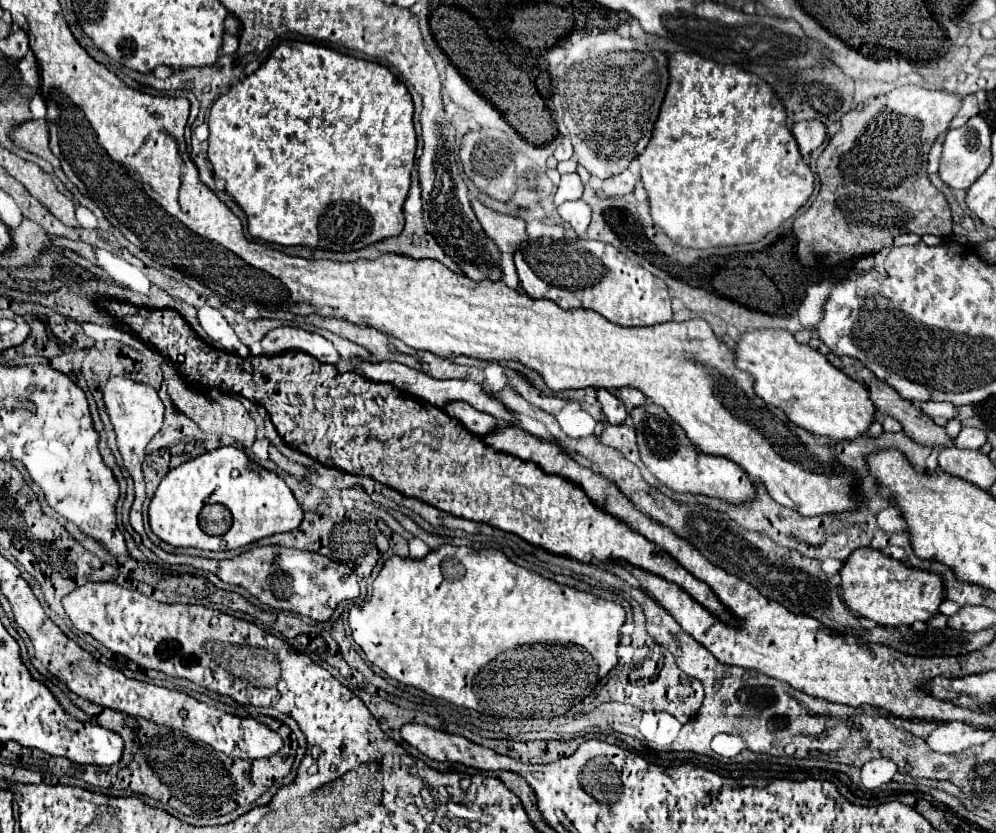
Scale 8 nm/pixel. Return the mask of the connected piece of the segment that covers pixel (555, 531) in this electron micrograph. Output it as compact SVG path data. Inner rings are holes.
M101 299L99 303L103 309L115 315L119 323L127 325L137 337L147 341L163 357L171 359L181 371L181 375L185 375L195 385L199 383L201 387L217 387L229 393L241 393L243 397L255 401L257 405L263 405L269 411L277 433L293 449L299 449L311 455L323 465L337 467L355 475L371 477L399 491L401 495L417 497L451 515L457 515L469 521L481 521L491 527L503 529L507 533L515 533L527 543L541 547L551 555L569 557L579 563L591 563L593 557L603 565L607 565L609 561L627 561L629 565L633 563L633 567L651 571L653 575L679 585L685 593L689 593L719 621L727 625L735 623L735 617L725 609L721 599L711 591L707 583L693 577L669 553L665 553L655 543L645 539L633 527L625 525L615 515L605 513L603 509L593 505L591 499L585 497L585 491L577 487L573 481L563 479L561 475L545 475L541 469L537 469L535 463L517 459L509 453L495 451L493 447L481 443L477 435L473 435L471 431L465 431L465 427L457 419L449 419L449 415L443 409L433 407L423 399L417 399L407 391L401 391L389 383L375 383L355 371L339 373L337 367L319 363L319 359L313 359L311 355L301 355L297 351L285 353L285 355L273 355L273 357L251 355L249 359L243 359L235 353L219 351L207 345L189 327L189 323L181 319L181 315L179 317L175 315L175 311L149 311L149 309L131 307L127 303L113 301L113 299L111 301Z

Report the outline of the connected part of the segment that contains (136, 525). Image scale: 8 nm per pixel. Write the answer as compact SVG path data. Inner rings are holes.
M111 377L103 387L103 403L105 403L107 415L111 419L111 425L115 429L115 435L117 435L117 447L123 457L123 465L135 481L135 501L133 501L131 513L129 513L129 521L131 521L131 527L141 535L141 539L145 539L147 533L141 525L143 523L141 505L145 501L145 481L143 481L143 473L141 473L141 463L145 459L147 443L163 425L163 401L159 399L157 391L149 385L137 383L127 377Z

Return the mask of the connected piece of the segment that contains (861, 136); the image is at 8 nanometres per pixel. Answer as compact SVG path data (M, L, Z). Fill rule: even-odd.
M905 85L889 93L869 97L851 109L841 119L841 129L833 135L827 149L817 159L817 175L821 179L819 195L815 197L813 205L795 219L793 229L799 241L799 259L805 265L811 265L811 253L815 253L825 263L839 263L859 255L873 255L885 247L891 247L891 241L901 231L949 237L951 209L945 195L933 187L927 177L927 153L937 135L949 129L949 123L959 109L959 97L917 85Z

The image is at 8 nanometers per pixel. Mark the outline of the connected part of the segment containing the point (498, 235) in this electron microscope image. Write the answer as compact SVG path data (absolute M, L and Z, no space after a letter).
M471 199L473 211L479 219L479 223L483 225L485 233L497 243L497 247L503 253L515 253L515 249L519 247L519 243L527 241L527 233L525 233L525 221L519 217L511 217L505 213L497 213L489 207L485 207L479 199Z

